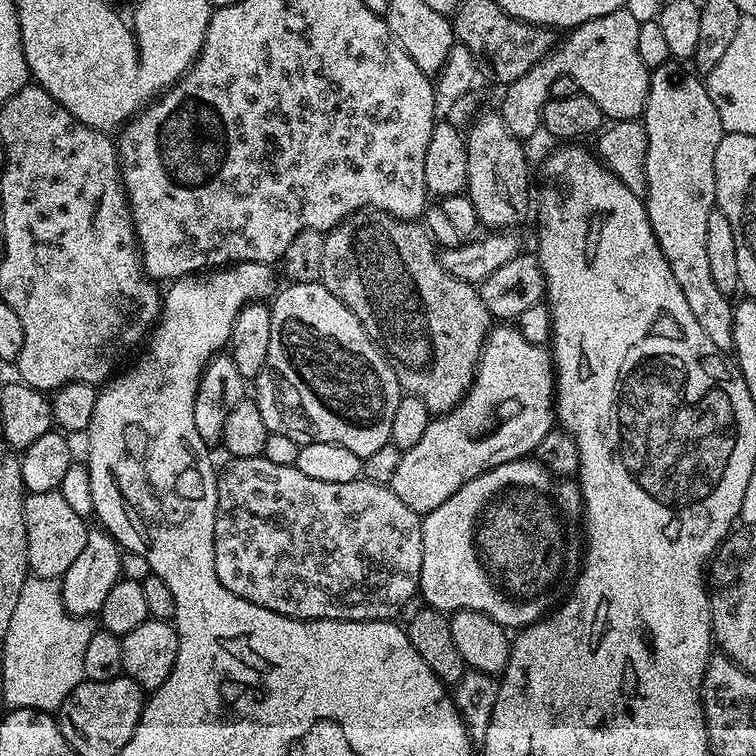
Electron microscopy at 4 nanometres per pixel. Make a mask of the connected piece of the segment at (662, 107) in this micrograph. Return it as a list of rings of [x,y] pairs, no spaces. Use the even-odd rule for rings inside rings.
[[[669,62],[651,69],[648,78],[648,97],[642,123],[646,132],[646,182],[648,190],[643,197],[644,207],[648,210],[648,221],[658,238],[658,246],[670,262],[670,274],[678,282],[686,302],[690,305],[690,314],[698,318],[698,326],[706,333],[706,338],[722,350],[732,348],[734,334],[734,304],[729,296],[718,290],[714,277],[710,275],[710,262],[706,251],[706,218],[716,208],[716,179],[714,178],[714,154],[718,142],[724,135],[724,127],[710,102],[708,85],[695,71],[687,72],[680,62]]]

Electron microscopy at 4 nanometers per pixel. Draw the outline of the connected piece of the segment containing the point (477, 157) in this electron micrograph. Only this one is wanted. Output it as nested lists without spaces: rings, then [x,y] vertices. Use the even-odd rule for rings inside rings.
[[[481,111],[467,125],[464,141],[466,142],[466,178],[468,186],[466,195],[474,202],[474,210],[478,210],[480,224],[488,230],[512,230],[528,216],[528,156],[524,153],[525,145],[506,130],[506,122],[502,122],[499,111]]]

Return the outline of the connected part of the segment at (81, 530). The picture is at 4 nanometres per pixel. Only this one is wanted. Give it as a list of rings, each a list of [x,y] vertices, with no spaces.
[[[59,490],[28,492],[24,498],[24,509],[26,510],[26,546],[30,546],[28,567],[31,575],[59,581],[60,577],[66,574],[66,570],[70,570],[70,565],[78,559],[78,554],[82,554],[82,550],[86,546],[89,525],[86,523],[85,517],[74,514],[70,502],[66,502],[66,498],[62,498]]]

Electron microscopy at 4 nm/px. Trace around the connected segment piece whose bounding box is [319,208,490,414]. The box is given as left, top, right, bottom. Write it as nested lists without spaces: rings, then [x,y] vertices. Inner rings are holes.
[[[365,208],[352,216],[347,216],[341,224],[331,228],[324,237],[322,270],[320,271],[319,283],[324,284],[326,290],[330,290],[330,294],[334,294],[344,303],[356,315],[358,322],[362,322],[366,334],[373,340],[376,347],[384,353],[385,358],[388,359],[388,364],[394,370],[401,389],[409,396],[422,398],[422,402],[426,402],[429,413],[443,414],[451,412],[454,402],[459,401],[460,397],[468,392],[468,387],[471,386],[472,379],[476,376],[476,364],[480,361],[480,355],[484,349],[484,341],[488,339],[490,317],[484,305],[484,300],[480,297],[477,285],[467,284],[458,278],[454,278],[440,265],[437,245],[432,237],[428,235],[428,229],[424,227],[423,223],[400,220],[396,216],[386,214],[380,208]]]

